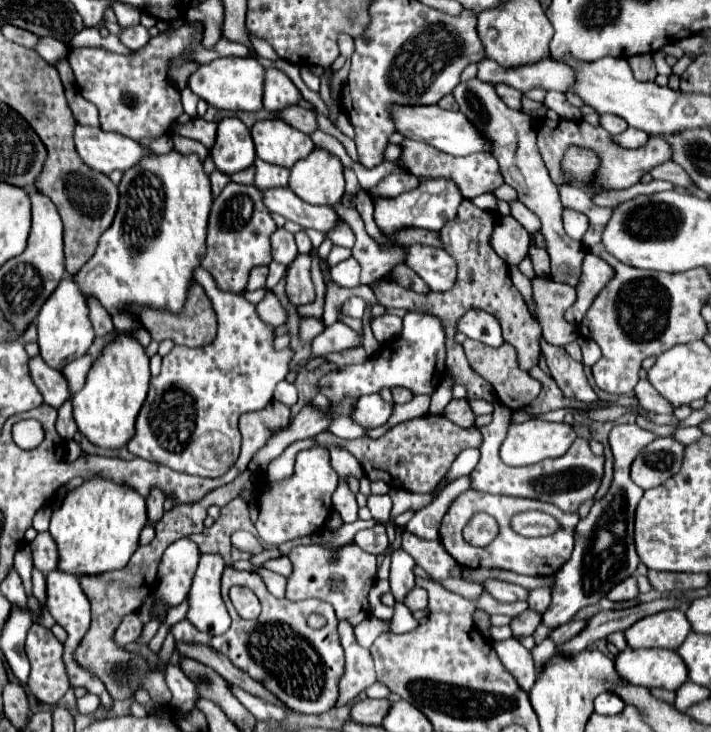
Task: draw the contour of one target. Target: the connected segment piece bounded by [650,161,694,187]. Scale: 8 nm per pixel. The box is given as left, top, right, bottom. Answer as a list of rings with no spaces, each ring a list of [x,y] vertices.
[[[674,161],[654,167],[654,169],[650,171],[650,175],[652,175],[654,179],[670,181],[670,183],[674,183],[674,185],[678,185],[678,187],[692,187],[692,185],[694,185],[694,183],[690,181],[688,173],[686,173],[678,163],[674,163]]]

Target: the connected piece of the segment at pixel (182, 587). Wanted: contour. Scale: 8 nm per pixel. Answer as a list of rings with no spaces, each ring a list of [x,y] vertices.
[[[190,537],[174,541],[166,551],[158,567],[158,585],[156,597],[160,603],[176,607],[180,605],[190,591],[190,581],[194,569],[198,567],[200,549]]]

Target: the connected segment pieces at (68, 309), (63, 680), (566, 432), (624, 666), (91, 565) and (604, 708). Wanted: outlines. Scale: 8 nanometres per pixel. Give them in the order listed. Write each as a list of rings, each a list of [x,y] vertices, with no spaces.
[[[64,277],[58,289],[48,297],[46,305],[42,305],[36,325],[38,325],[40,355],[52,369],[58,369],[58,371],[62,371],[70,361],[82,357],[94,341],[94,329],[88,321],[88,307],[86,307],[84,295],[80,293],[80,289],[70,277]]]
[[[32,625],[26,637],[26,655],[30,659],[28,687],[42,703],[58,703],[70,689],[66,665],[62,661],[64,645],[42,625]]]
[[[528,419],[524,423],[512,423],[508,427],[508,435],[500,447],[500,459],[506,465],[512,467],[522,467],[522,465],[532,465],[538,463],[542,459],[554,459],[564,455],[570,445],[574,443],[576,433],[572,429],[572,425],[568,423],[552,423],[552,421],[542,421],[542,419]]]
[[[624,649],[616,657],[618,675],[638,687],[662,687],[676,691],[686,681],[686,663],[668,649]]]
[[[92,477],[68,491],[62,505],[52,513],[48,531],[58,543],[58,569],[74,575],[96,575],[122,569],[138,549],[138,537],[146,521],[146,501],[138,491],[126,483]]]
[[[602,693],[594,701],[594,711],[600,715],[616,715],[624,709],[624,701],[614,693]]]

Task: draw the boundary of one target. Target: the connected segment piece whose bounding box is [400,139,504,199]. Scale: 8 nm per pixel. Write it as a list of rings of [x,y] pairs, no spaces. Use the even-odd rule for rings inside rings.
[[[406,139],[402,143],[404,153],[402,153],[402,161],[406,165],[406,169],[416,175],[416,177],[446,177],[446,179],[454,179],[456,185],[460,187],[464,197],[476,197],[482,193],[492,193],[496,191],[500,185],[504,185],[502,181],[502,173],[498,169],[498,161],[494,161],[494,157],[490,153],[476,153],[476,155],[466,155],[466,157],[450,157],[448,153],[442,153],[430,145],[422,145],[420,141],[410,141]]]

